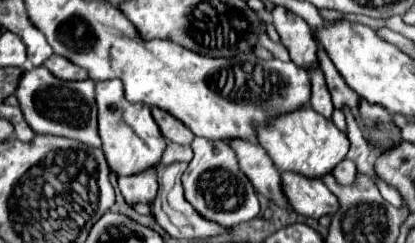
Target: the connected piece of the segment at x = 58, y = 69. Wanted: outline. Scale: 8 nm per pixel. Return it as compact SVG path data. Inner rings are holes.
M52 55L44 65L50 69L50 73L54 73L56 77L66 79L66 81L88 79L88 75L86 75L86 71L82 71L82 67L70 63L70 59L66 59L62 55Z

